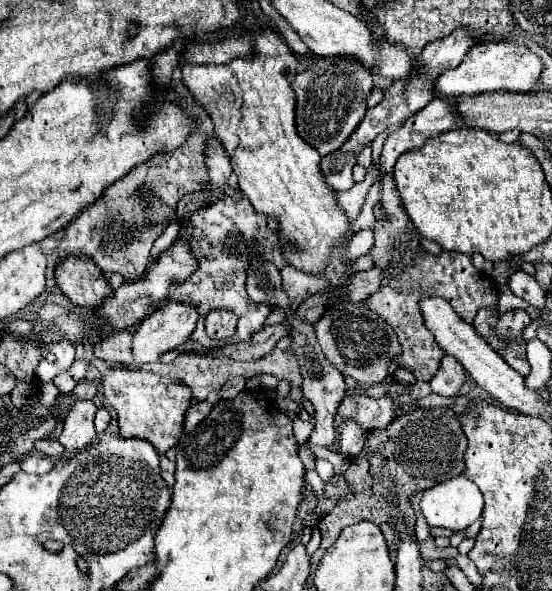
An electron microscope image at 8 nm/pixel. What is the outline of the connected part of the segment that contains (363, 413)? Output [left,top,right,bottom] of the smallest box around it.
[328,394,396,453]

